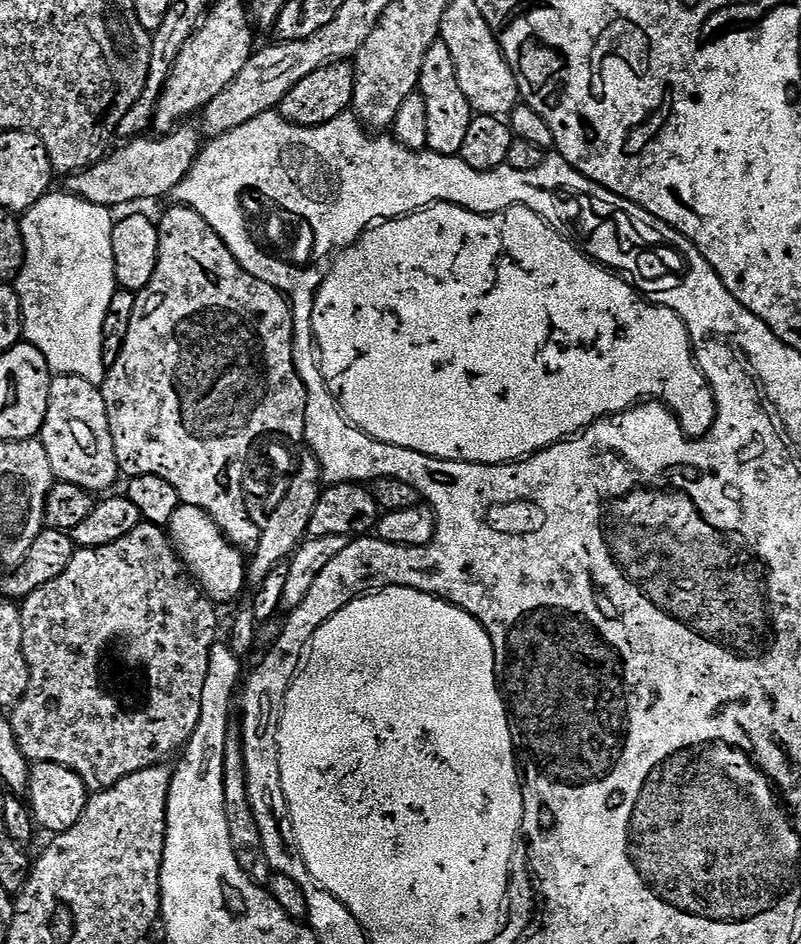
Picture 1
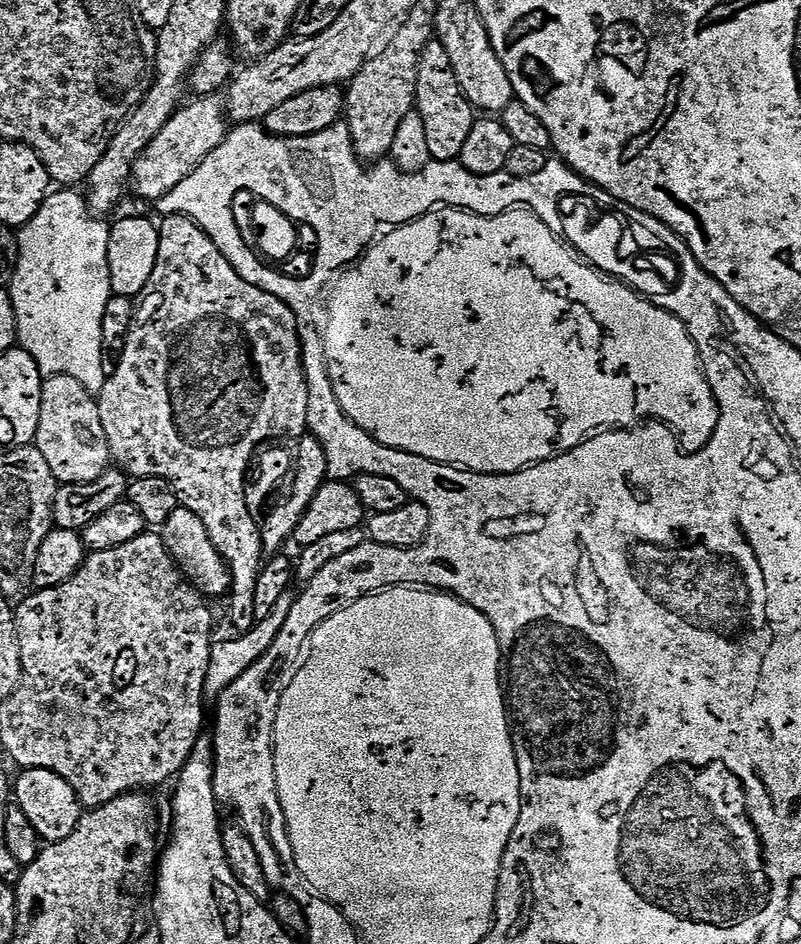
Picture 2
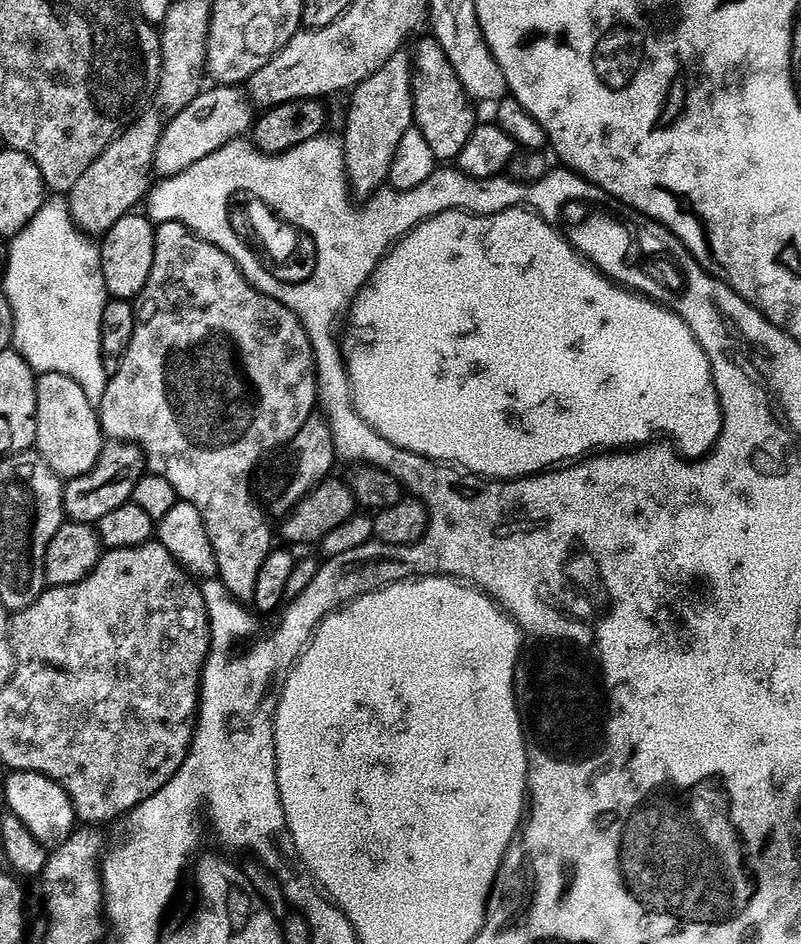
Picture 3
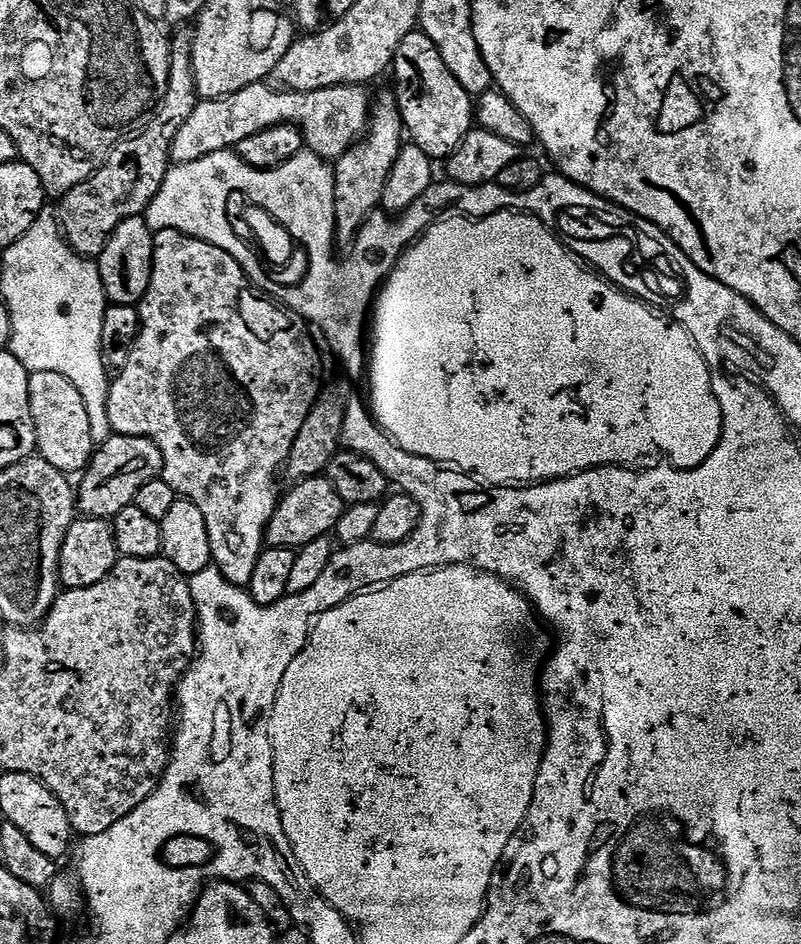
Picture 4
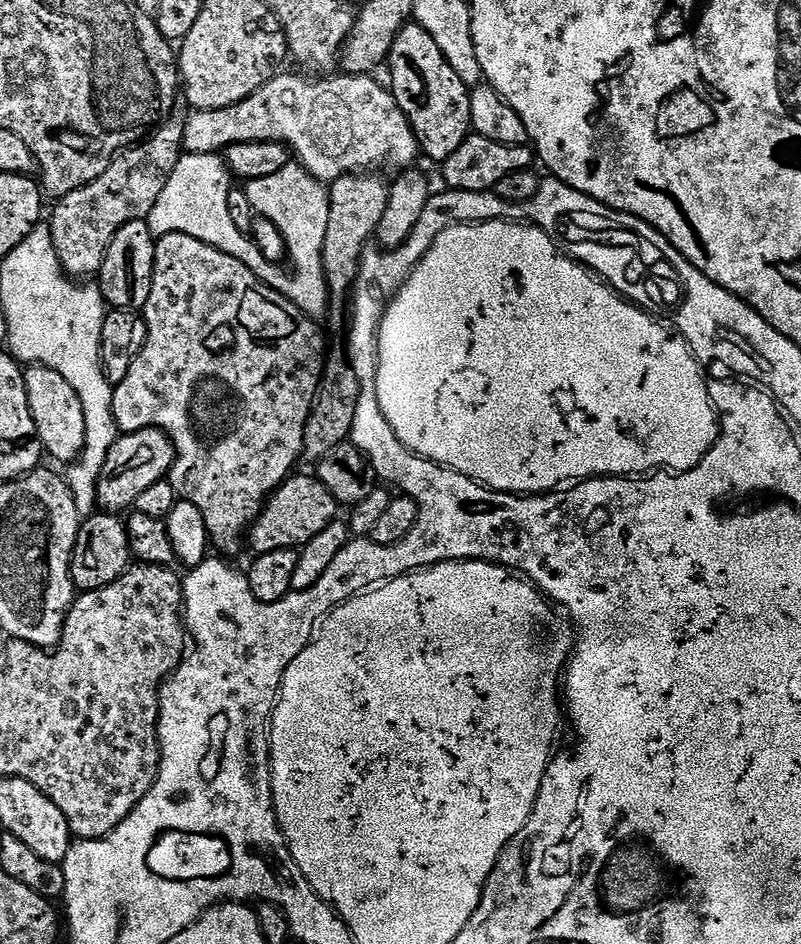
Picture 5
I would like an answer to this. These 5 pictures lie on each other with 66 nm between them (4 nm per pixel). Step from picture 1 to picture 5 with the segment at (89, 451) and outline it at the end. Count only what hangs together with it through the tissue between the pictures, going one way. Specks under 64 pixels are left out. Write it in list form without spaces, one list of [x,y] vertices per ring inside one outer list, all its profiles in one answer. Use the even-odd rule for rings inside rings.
[[[43,366],[24,368],[26,394],[30,402],[30,414],[34,418],[36,433],[40,439],[40,447],[56,460],[71,462],[80,455],[86,442],[86,418],[82,414],[82,404],[78,402],[78,394],[74,394],[74,386],[62,378],[54,370]]]

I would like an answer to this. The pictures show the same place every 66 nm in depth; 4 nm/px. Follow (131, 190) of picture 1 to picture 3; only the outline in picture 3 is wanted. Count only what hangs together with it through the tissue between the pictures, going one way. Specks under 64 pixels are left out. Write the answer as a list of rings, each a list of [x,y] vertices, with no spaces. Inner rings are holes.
[[[212,86],[201,92],[198,98],[194,98],[194,102],[190,102],[190,106],[186,106],[186,110],[182,110],[182,114],[178,114],[178,118],[174,118],[166,126],[154,158],[155,175],[167,178],[190,170],[190,166],[202,162],[202,158],[210,158],[210,154],[217,152],[220,148],[220,136],[224,136],[227,144],[243,137],[240,128],[244,128],[244,124],[249,127],[253,125],[248,121],[248,116],[244,116],[244,112],[236,108],[243,95],[244,92],[236,86]],[[224,100],[232,100],[232,108],[236,108],[236,112],[232,112],[232,124],[224,124],[224,128],[212,128],[212,124],[216,124],[216,120],[212,120],[212,108],[224,108]]]

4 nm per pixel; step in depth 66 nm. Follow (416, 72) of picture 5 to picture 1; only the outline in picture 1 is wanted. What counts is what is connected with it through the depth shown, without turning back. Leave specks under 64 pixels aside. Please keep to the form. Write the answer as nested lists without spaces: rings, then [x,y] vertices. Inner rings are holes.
[[[443,42],[430,46],[430,51],[426,53],[418,91],[426,102],[427,151],[437,152],[439,156],[459,157],[474,113],[470,102],[466,102],[466,94],[462,94],[462,86],[458,86],[458,70],[454,70],[454,58]]]

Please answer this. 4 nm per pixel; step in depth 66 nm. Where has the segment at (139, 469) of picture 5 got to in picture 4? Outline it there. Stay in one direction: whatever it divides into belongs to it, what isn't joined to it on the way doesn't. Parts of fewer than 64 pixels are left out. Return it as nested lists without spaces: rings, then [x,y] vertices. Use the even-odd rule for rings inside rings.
[[[111,435],[93,451],[92,461],[78,480],[76,503],[85,517],[93,520],[111,521],[118,510],[126,510],[136,502],[138,490],[146,482],[157,479],[163,473],[162,450],[144,436]]]

